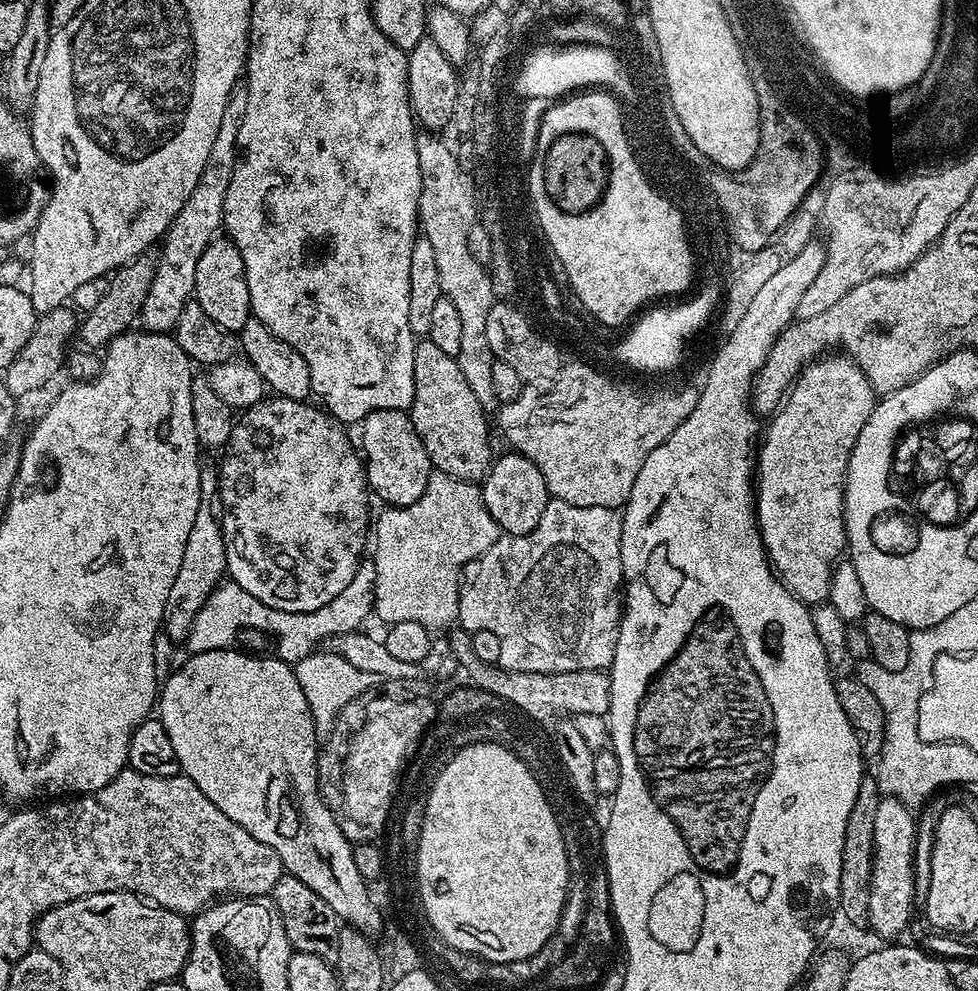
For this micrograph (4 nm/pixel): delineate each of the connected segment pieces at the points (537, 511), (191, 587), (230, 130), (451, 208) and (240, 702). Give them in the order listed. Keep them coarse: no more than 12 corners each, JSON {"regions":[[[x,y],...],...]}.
{"regions":[[[515,450],[482,481],[486,510],[509,536],[530,534],[550,493]],[[198,510],[162,630],[187,641],[227,570],[221,517]],[[236,84],[202,178],[162,237],[138,317],[171,333],[224,222],[247,87]],[[432,130],[416,134],[418,228],[462,317],[455,356],[497,411],[489,269],[470,254],[478,188]],[[296,669],[167,673],[181,773],[341,922],[386,923],[320,796]]]}

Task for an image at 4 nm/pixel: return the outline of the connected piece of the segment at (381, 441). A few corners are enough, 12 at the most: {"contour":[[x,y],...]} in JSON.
{"contour":[[407,411],[362,421],[369,489],[418,502],[434,469]]}

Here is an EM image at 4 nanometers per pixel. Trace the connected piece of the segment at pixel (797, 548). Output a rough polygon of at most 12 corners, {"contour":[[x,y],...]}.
{"contour":[[804,367],[763,429],[756,524],[784,587],[827,601],[844,479],[876,391]]}

